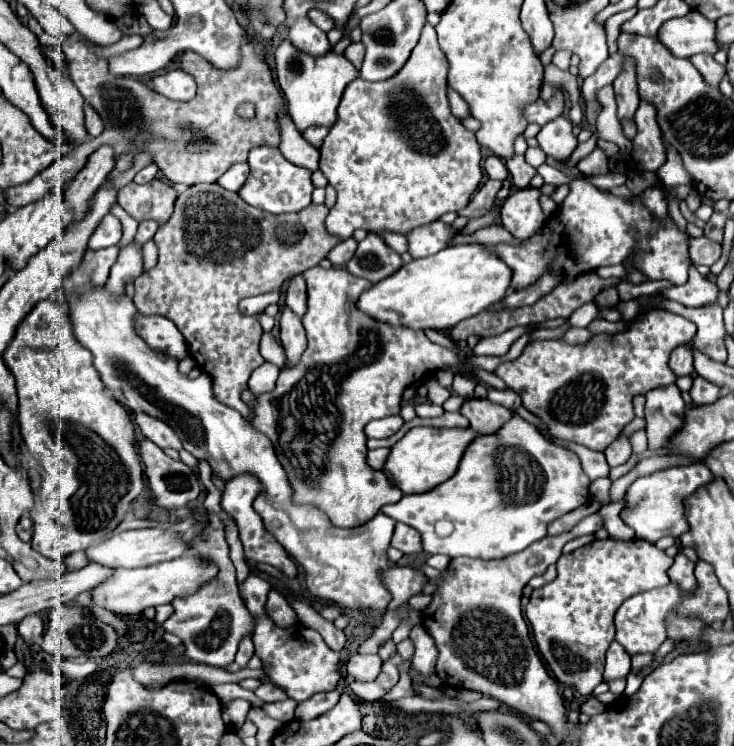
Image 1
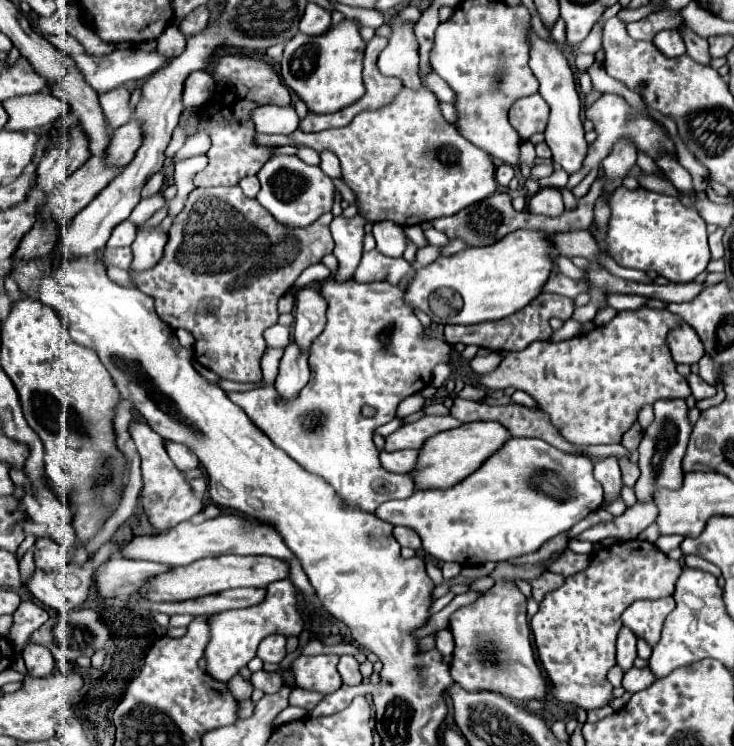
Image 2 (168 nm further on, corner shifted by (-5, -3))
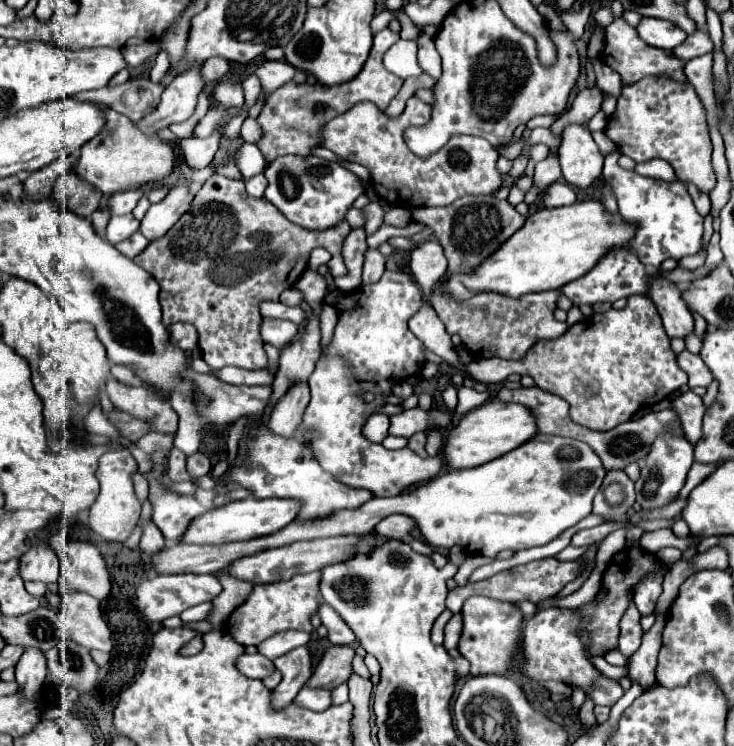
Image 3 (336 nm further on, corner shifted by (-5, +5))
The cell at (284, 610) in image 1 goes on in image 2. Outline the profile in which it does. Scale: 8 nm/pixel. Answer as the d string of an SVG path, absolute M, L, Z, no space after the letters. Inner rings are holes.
M279 580L267 586L265 599L256 606L243 610L227 610L211 618L211 640L205 650L207 672L217 680L231 680L241 666L255 658L257 646L271 634L299 636L303 632L303 618L299 612L299 594L291 580Z

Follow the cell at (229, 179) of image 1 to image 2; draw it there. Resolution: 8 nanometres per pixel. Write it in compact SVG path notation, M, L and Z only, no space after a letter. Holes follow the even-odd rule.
M247 176L247 178L243 178L243 180L239 182L239 186L241 186L241 190L243 190L243 194L245 194L247 198L255 198L257 192L259 192L259 180L257 180L257 176Z

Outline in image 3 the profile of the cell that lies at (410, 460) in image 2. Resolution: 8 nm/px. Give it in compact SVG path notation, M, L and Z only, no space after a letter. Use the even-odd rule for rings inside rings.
M417 434L417 436L411 436L409 442L407 442L407 448L411 448L415 454L419 454L421 458L427 458L427 452L425 452L425 434Z

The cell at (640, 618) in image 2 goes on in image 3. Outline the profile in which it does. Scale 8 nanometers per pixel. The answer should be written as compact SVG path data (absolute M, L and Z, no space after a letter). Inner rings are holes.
M649 576L645 582L641 582L637 586L637 592L633 594L633 602L637 606L637 610L641 612L641 616L649 616L655 610L655 602L661 596L661 578L657 576Z

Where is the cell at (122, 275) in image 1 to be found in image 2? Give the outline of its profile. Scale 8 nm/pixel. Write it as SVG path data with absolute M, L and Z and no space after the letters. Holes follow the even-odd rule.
M161 226L145 228L137 232L133 248L133 264L131 270L147 270L159 262L163 256L163 246L167 242L167 234L161 230Z

